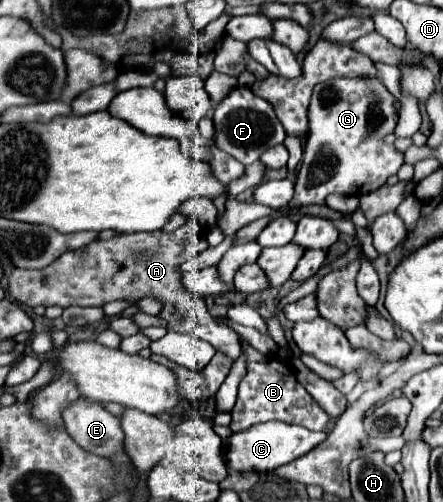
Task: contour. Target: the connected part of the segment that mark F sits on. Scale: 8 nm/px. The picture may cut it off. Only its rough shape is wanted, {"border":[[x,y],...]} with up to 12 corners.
{"border":[[233,89],[215,111],[215,143],[243,165],[283,143],[275,109]]}

